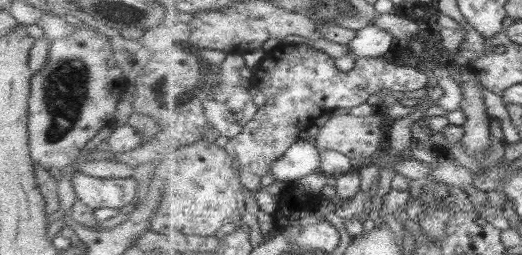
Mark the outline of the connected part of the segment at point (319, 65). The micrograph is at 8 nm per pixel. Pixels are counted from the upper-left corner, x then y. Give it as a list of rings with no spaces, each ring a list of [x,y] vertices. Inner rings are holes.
[[[304,43],[280,44],[273,50],[267,51],[263,59],[252,68],[249,85],[253,91],[262,93],[265,96],[265,103],[259,108],[256,116],[244,128],[243,132],[232,139],[225,147],[228,155],[236,163],[240,163],[241,183],[248,191],[260,191],[260,184],[265,175],[270,174],[274,162],[277,162],[288,150],[298,141],[298,134],[306,132],[309,127],[314,126],[316,118],[330,114],[336,108],[354,108],[364,104],[372,94],[380,90],[412,91],[420,88],[428,88],[433,80],[425,73],[410,65],[397,65],[390,58],[383,57],[359,57],[353,56],[353,67],[349,71],[338,70],[336,60],[332,56],[316,50]]]

